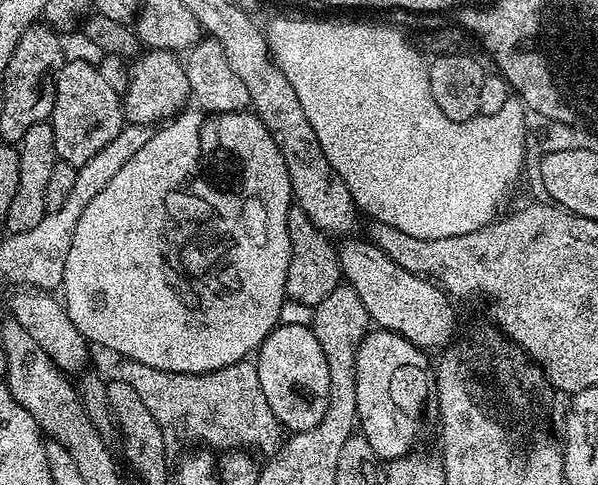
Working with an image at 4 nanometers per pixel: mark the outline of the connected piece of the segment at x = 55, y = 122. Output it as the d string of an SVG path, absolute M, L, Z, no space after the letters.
M71 58L58 70L54 111L48 121L54 126L59 160L79 168L120 133L124 124L122 100L100 77L93 62Z

